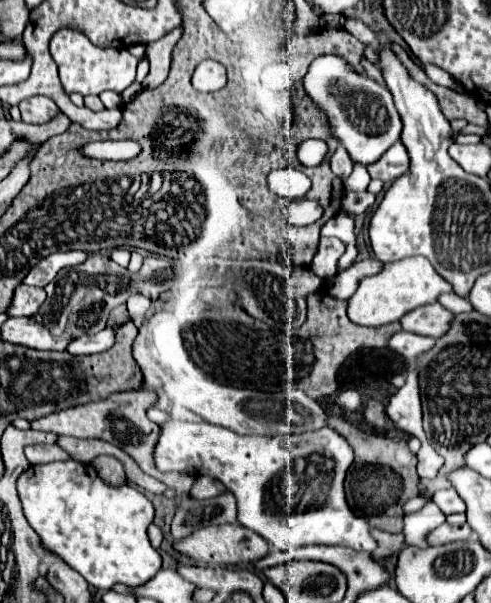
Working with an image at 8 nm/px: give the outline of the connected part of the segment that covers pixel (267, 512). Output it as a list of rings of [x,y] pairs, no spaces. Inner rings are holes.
[[[167,421],[154,450],[155,465],[159,471],[181,471],[193,477],[211,475],[219,479],[237,500],[237,519],[247,529],[253,529],[267,539],[275,549],[291,551],[305,545],[343,545],[355,551],[373,551],[377,541],[371,535],[371,527],[363,517],[357,517],[345,501],[345,473],[353,463],[353,449],[335,429],[319,429],[301,435],[237,435],[225,427],[213,427],[211,423],[185,423]]]

